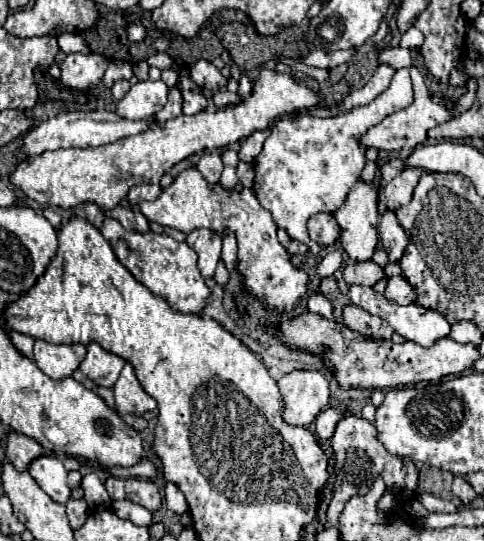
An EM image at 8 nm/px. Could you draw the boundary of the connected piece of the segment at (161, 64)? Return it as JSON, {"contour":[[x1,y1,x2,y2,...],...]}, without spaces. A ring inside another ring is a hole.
{"contour":[[158,52,158,54,150,56,146,62,148,62,148,66,156,66,156,68,160,68,160,70,164,70,164,68,170,68,170,66,172,66,172,60,170,60,164,52]]}

